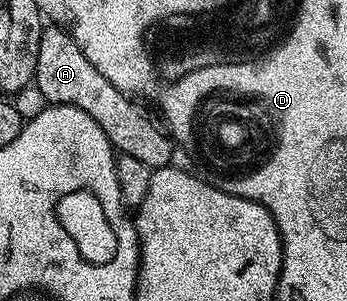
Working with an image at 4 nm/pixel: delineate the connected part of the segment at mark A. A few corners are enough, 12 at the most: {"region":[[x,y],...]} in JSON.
{"region":[[46,26],[34,84],[84,110],[115,153],[151,170],[176,144],[66,29]]}

